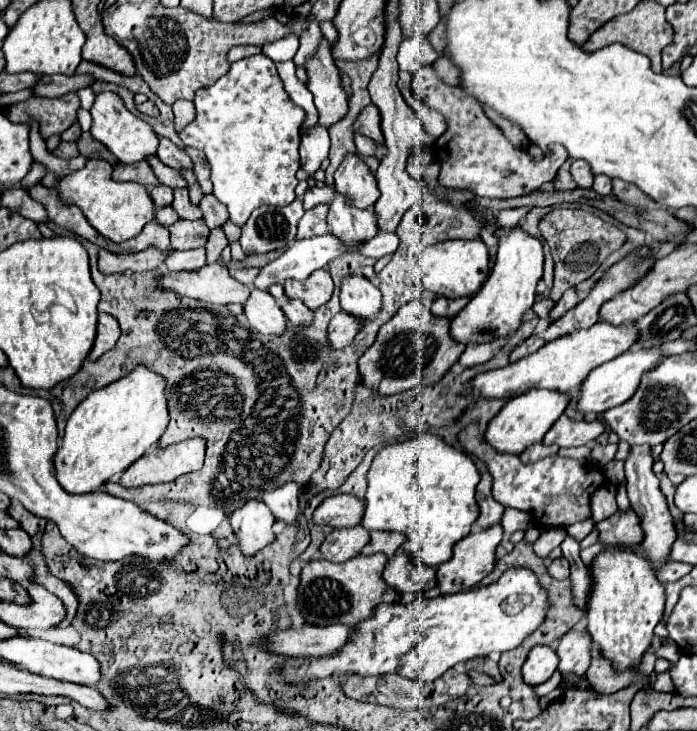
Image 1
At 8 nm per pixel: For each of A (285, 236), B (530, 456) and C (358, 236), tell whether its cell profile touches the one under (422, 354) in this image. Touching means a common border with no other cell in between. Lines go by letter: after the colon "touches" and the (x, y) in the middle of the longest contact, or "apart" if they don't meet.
A: apart
B: apart
C: apart

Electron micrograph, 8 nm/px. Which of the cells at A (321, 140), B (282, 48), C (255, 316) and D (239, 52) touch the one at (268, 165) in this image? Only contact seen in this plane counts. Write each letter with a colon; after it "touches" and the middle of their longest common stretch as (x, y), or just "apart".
A: touches (299, 146)
B: touches (269, 58)
C: apart
D: touches (246, 57)

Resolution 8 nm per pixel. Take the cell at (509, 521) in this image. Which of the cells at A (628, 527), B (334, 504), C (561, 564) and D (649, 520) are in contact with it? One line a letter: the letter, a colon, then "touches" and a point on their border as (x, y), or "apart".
A: apart
B: apart
C: apart
D: apart

